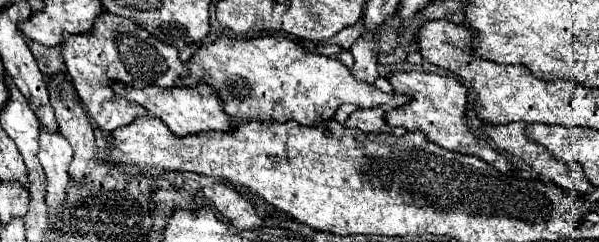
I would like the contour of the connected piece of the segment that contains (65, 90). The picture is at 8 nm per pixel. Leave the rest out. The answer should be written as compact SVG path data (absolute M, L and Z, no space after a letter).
M57 73L53 77L47 77L47 89L49 89L49 101L55 109L55 119L57 119L57 125L59 125L59 131L67 137L67 141L71 143L73 147L73 159L71 159L71 165L69 165L69 173L71 177L75 177L77 181L83 181L85 175L85 167L89 163L95 161L95 153L97 153L97 145L95 145L95 137L93 137L93 127L91 127L91 121L75 93L75 87L71 83L71 79L67 77L67 73Z

